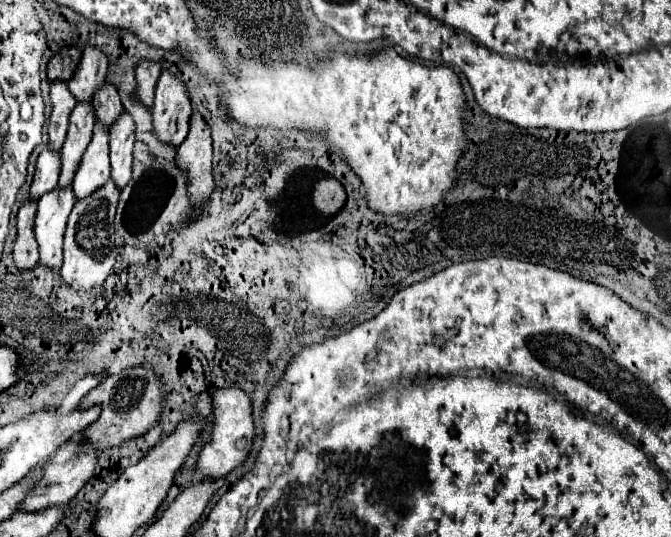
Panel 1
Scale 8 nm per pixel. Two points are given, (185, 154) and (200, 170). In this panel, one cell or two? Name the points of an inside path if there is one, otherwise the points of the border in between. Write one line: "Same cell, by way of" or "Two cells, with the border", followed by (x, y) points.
Same cell, by way of (196, 161)

